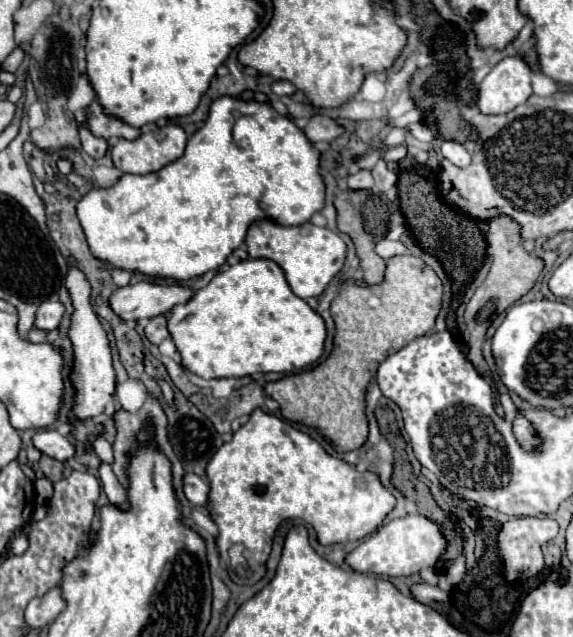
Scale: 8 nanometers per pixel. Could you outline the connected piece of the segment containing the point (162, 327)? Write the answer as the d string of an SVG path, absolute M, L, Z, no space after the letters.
M159 315L159 317L153 317L147 325L145 325L145 335L151 343L159 345L163 339L169 337L169 331L167 331L167 317L165 315Z

